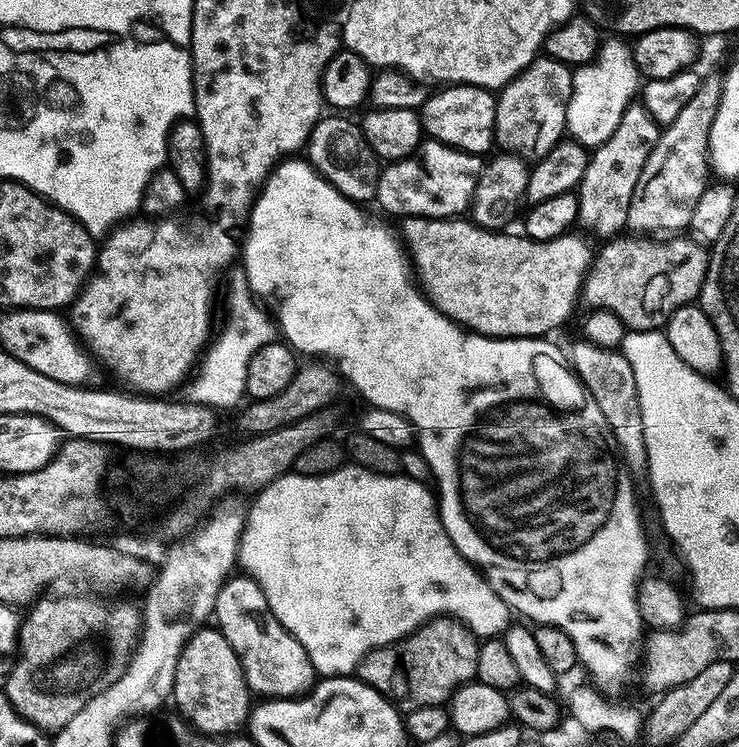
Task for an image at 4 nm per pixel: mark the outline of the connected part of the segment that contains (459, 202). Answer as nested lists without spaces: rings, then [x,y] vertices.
[[[428,138],[421,143],[418,157],[394,160],[383,165],[375,203],[381,204],[396,218],[438,216],[452,218],[469,211],[472,195],[485,161],[475,152],[463,152]]]

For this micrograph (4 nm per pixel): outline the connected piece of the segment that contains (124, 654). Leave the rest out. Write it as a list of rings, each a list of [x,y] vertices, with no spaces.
[[[72,596],[69,600],[44,600],[40,598],[35,601],[27,609],[28,617],[23,617],[20,625],[20,634],[18,637],[18,655],[14,660],[14,667],[7,673],[8,681],[2,684],[2,691],[8,695],[8,701],[23,720],[27,720],[35,728],[41,730],[59,730],[62,726],[66,726],[66,722],[70,722],[70,718],[74,718],[74,714],[78,714],[78,710],[82,710],[82,706],[86,706],[86,702],[90,702],[90,698],[94,698],[102,690],[109,688],[114,682],[118,682],[118,678],[123,674],[128,659],[132,656],[134,647],[138,642],[138,633],[142,623],[142,612],[139,607],[136,608],[132,604],[99,604],[96,600],[79,600],[78,597]]]

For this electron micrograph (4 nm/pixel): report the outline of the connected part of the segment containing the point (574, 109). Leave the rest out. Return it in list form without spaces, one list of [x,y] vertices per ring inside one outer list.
[[[608,39],[601,43],[596,56],[588,64],[581,64],[573,71],[572,93],[566,106],[564,126],[567,135],[589,150],[602,146],[608,141],[610,134],[618,130],[622,114],[628,105],[637,99],[638,89],[642,84],[642,77],[636,68],[631,47],[623,39]]]

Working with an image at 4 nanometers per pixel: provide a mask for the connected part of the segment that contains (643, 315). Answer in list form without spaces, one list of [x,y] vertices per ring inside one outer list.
[[[620,234],[615,238],[609,239],[608,244],[601,252],[597,251],[592,257],[592,263],[588,265],[588,272],[584,276],[584,285],[582,287],[582,300],[589,305],[589,309],[605,308],[614,314],[618,314],[618,318],[622,318],[625,329],[633,332],[654,332],[663,329],[667,325],[670,314],[674,314],[674,310],[678,310],[682,306],[693,303],[699,297],[702,290],[702,282],[706,278],[706,270],[708,269],[709,249],[705,247],[699,239],[691,238],[687,240],[684,234],[676,234],[671,238],[649,238],[644,234]]]

